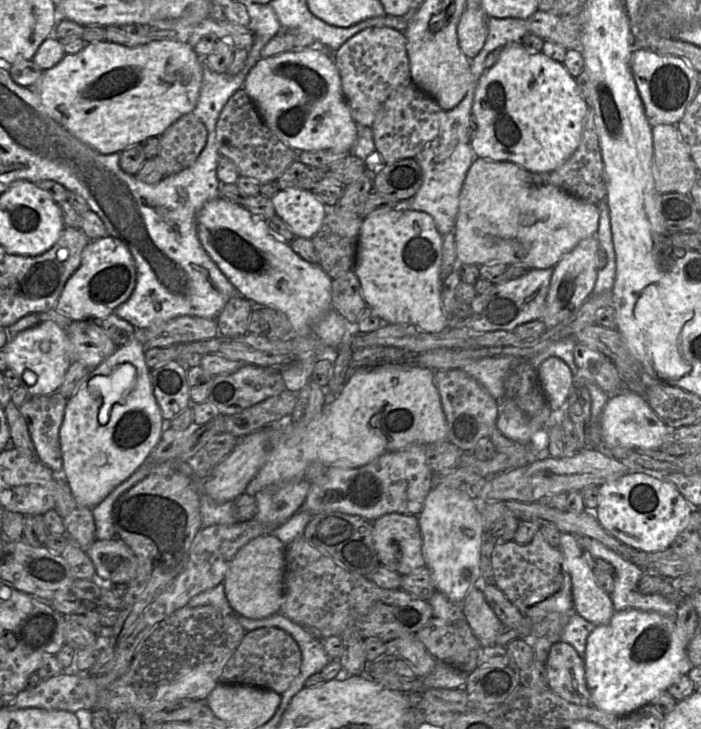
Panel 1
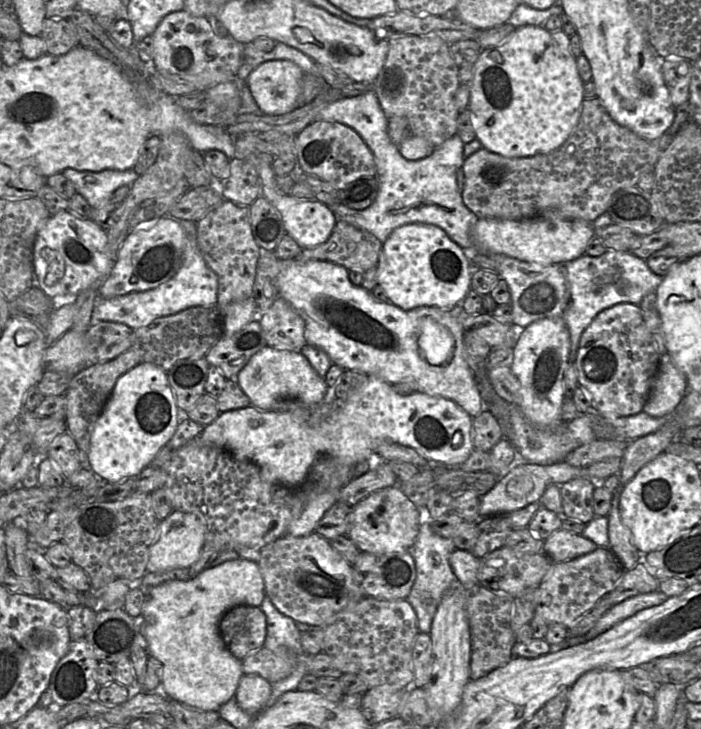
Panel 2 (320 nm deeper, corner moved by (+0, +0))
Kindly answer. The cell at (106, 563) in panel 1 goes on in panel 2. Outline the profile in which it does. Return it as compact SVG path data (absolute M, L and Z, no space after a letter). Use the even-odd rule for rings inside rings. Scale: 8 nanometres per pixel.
M243 558L227 560L187 580L169 580L150 588L145 596L141 616L133 618L140 618L141 634L146 641L148 656L156 658L162 665L160 691L168 699L204 711L217 711L232 699L244 673L241 660L230 653L221 638L219 622L232 607L259 607L264 597L264 581L258 564Z

